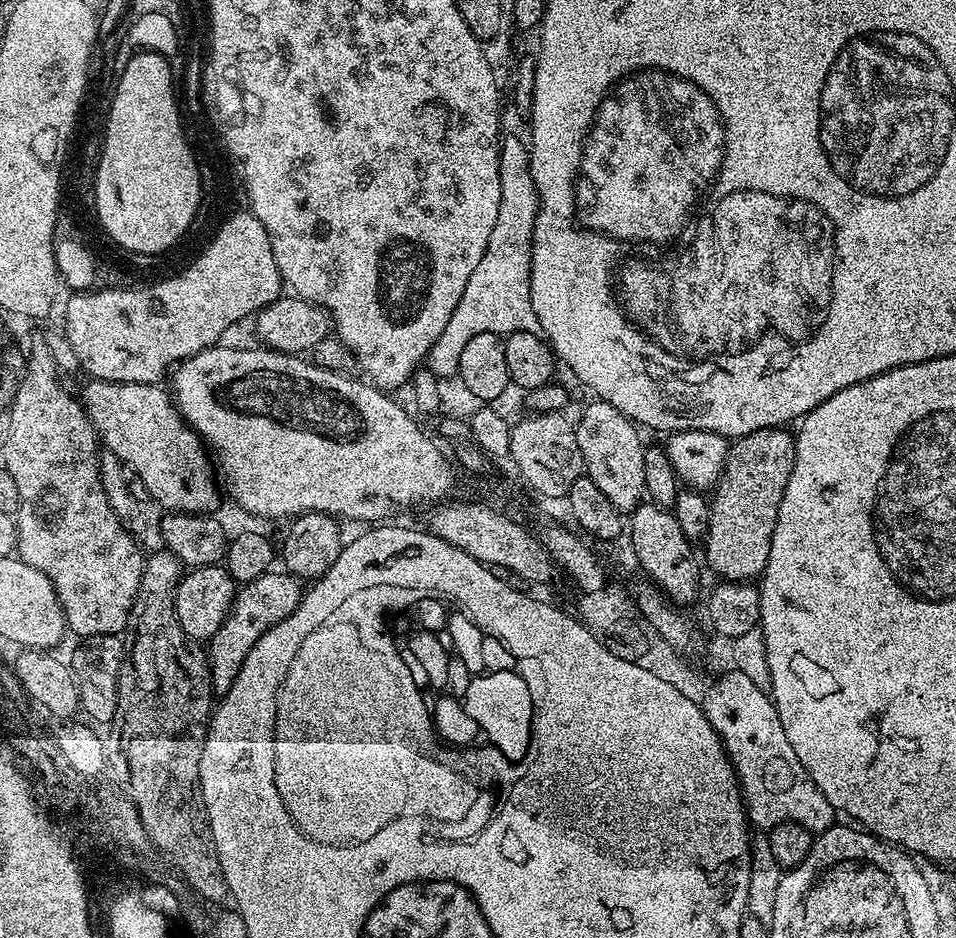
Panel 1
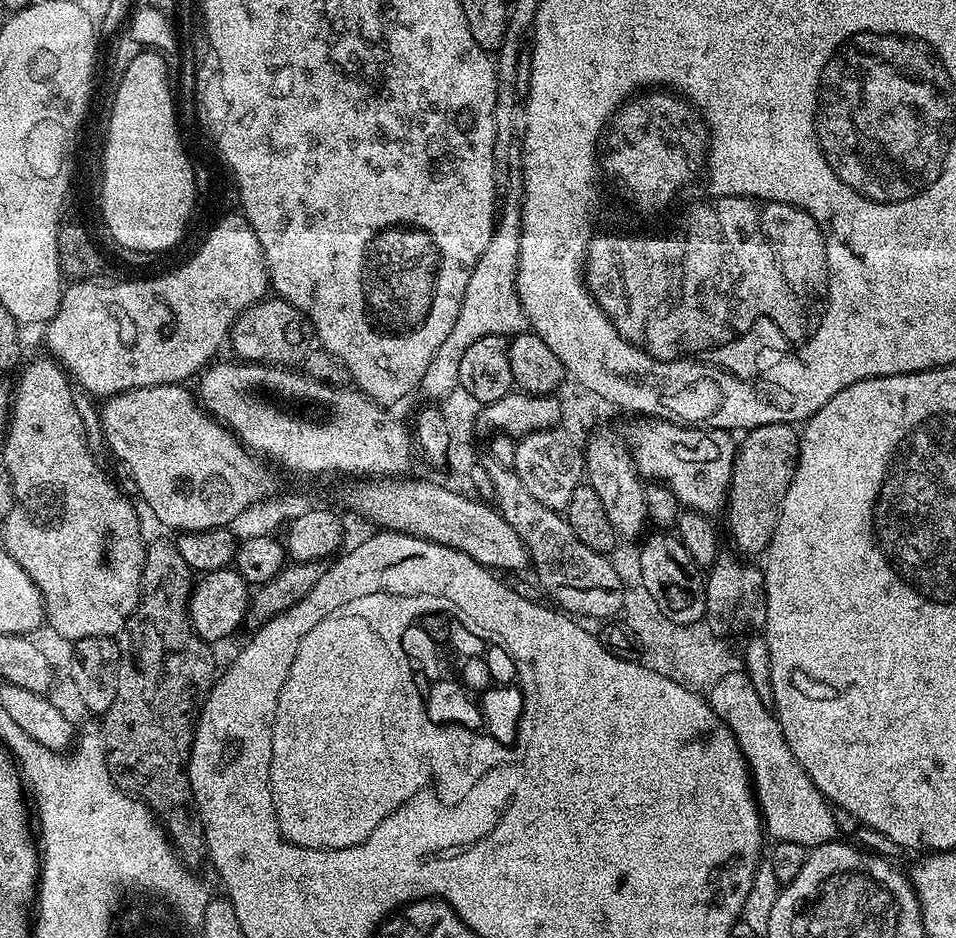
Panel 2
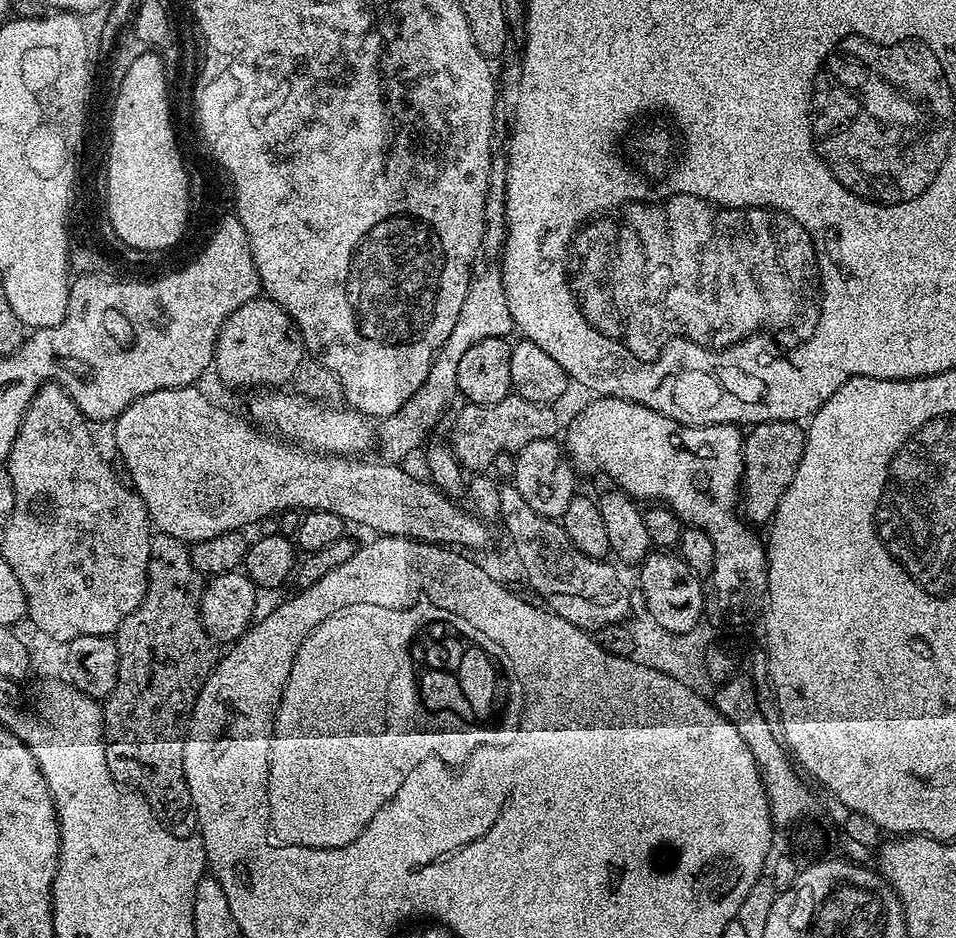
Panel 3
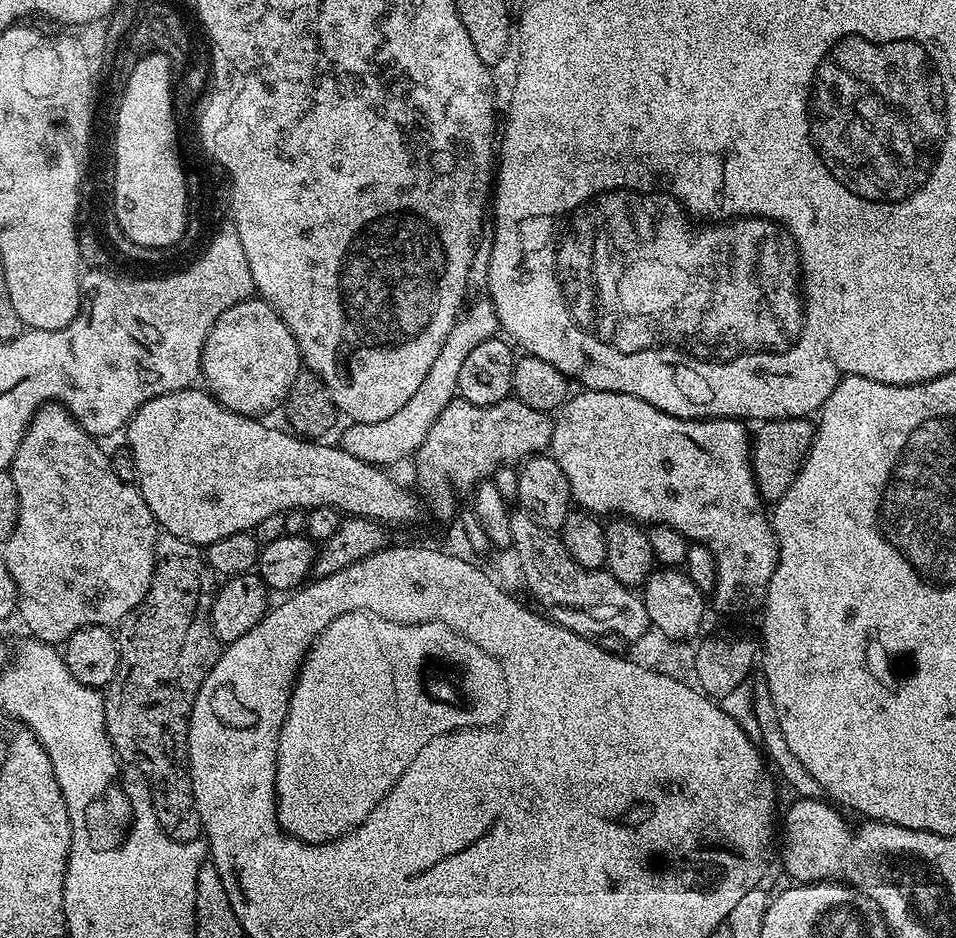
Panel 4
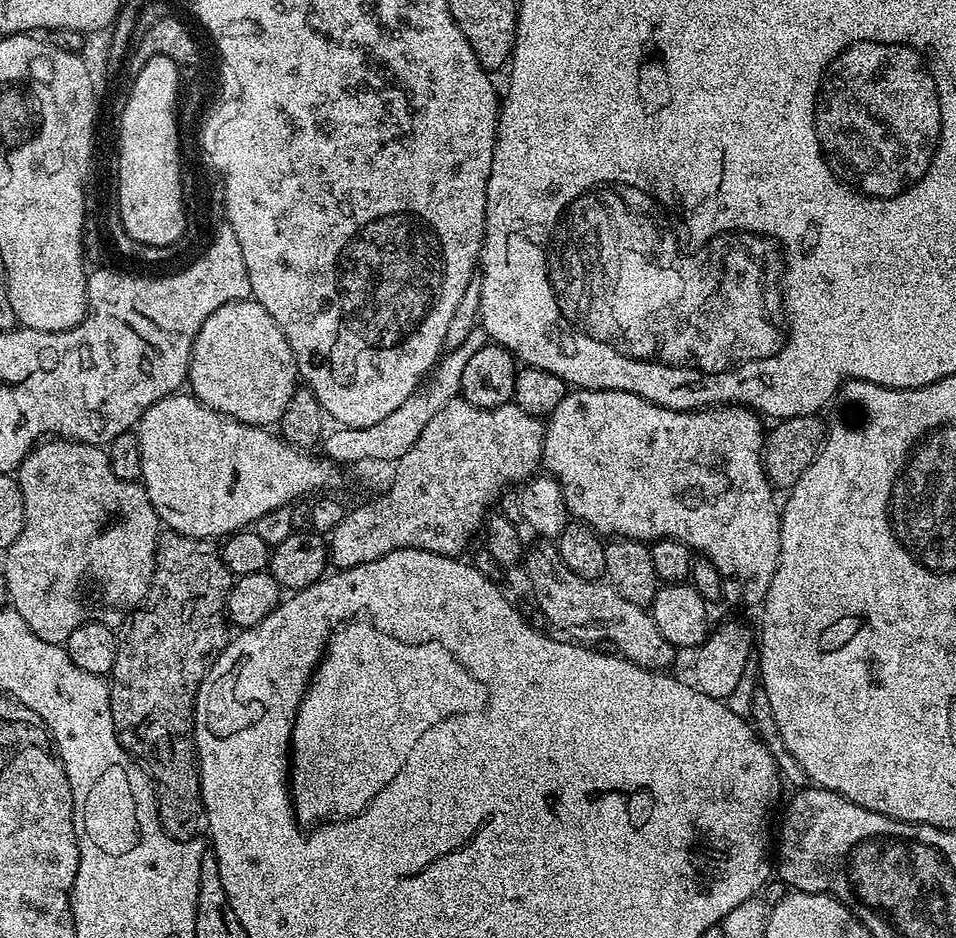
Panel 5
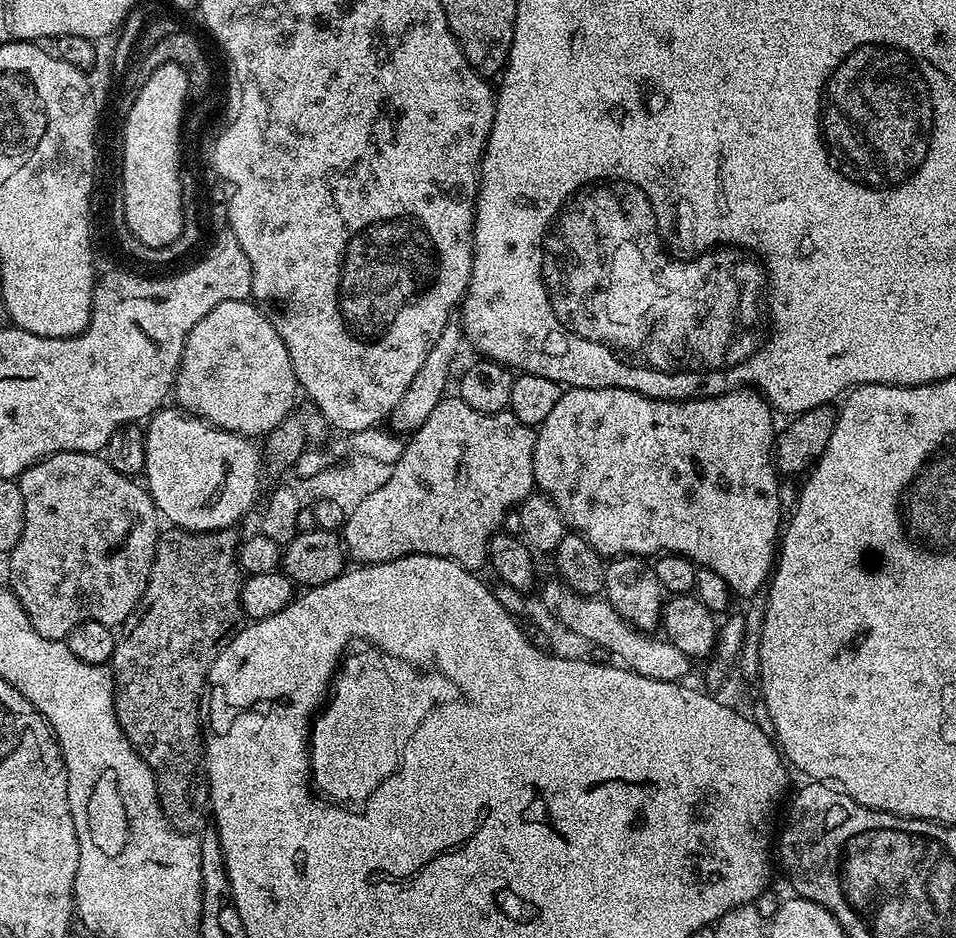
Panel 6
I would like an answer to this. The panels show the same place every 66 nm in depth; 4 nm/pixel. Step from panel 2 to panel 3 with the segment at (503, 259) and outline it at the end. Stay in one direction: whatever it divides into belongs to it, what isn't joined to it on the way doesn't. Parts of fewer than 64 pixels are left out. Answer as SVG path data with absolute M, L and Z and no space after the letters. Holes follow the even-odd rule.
M499 271L484 272L481 276L479 273L466 290L466 302L462 302L458 322L454 322L450 338L446 338L446 342L442 342L436 352L434 362L430 366L430 374L426 374L426 382L422 382L422 386L418 386L418 390L410 394L408 401L399 410L379 421L379 455L388 462L404 462L411 452L419 453L433 435L432 427L439 422L440 415L448 408L448 403L454 398L457 399L458 362L462 362L466 350L470 350L474 342L482 342L482 338L508 338L511 337L511 332L514 332L514 325Z

